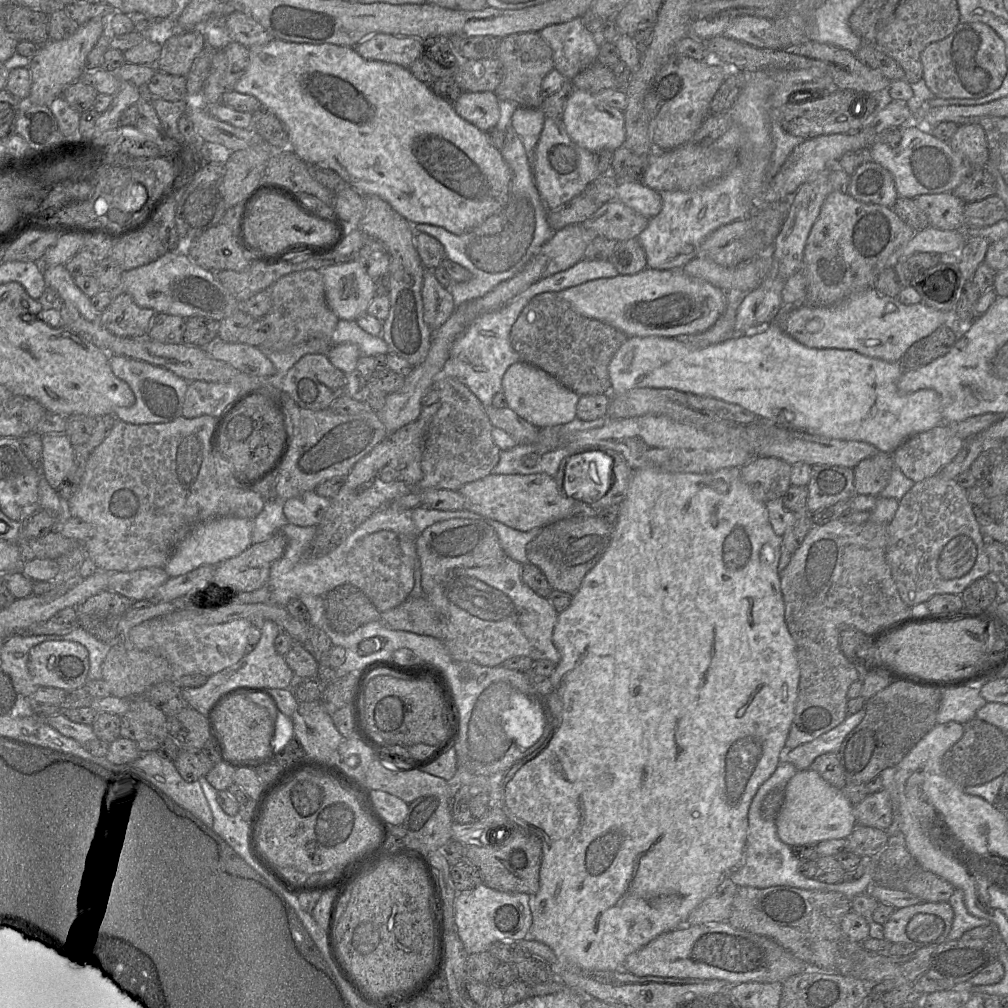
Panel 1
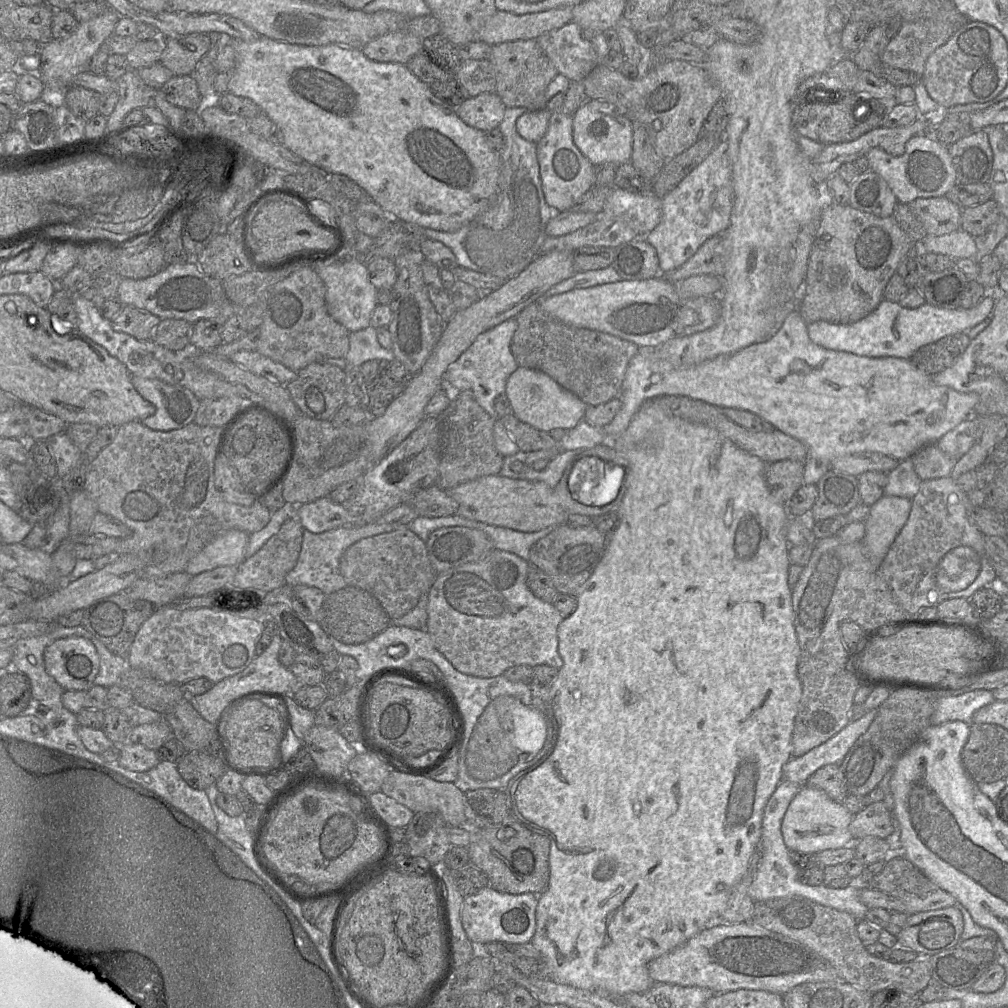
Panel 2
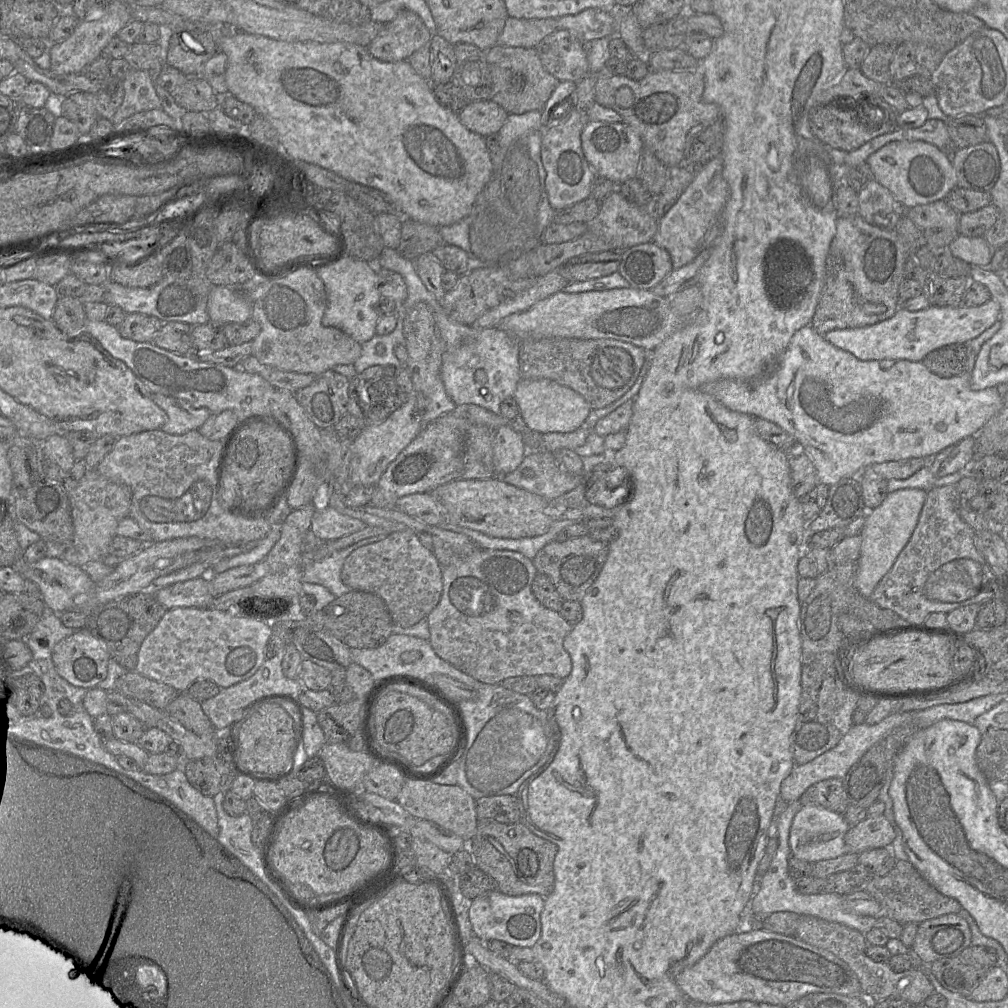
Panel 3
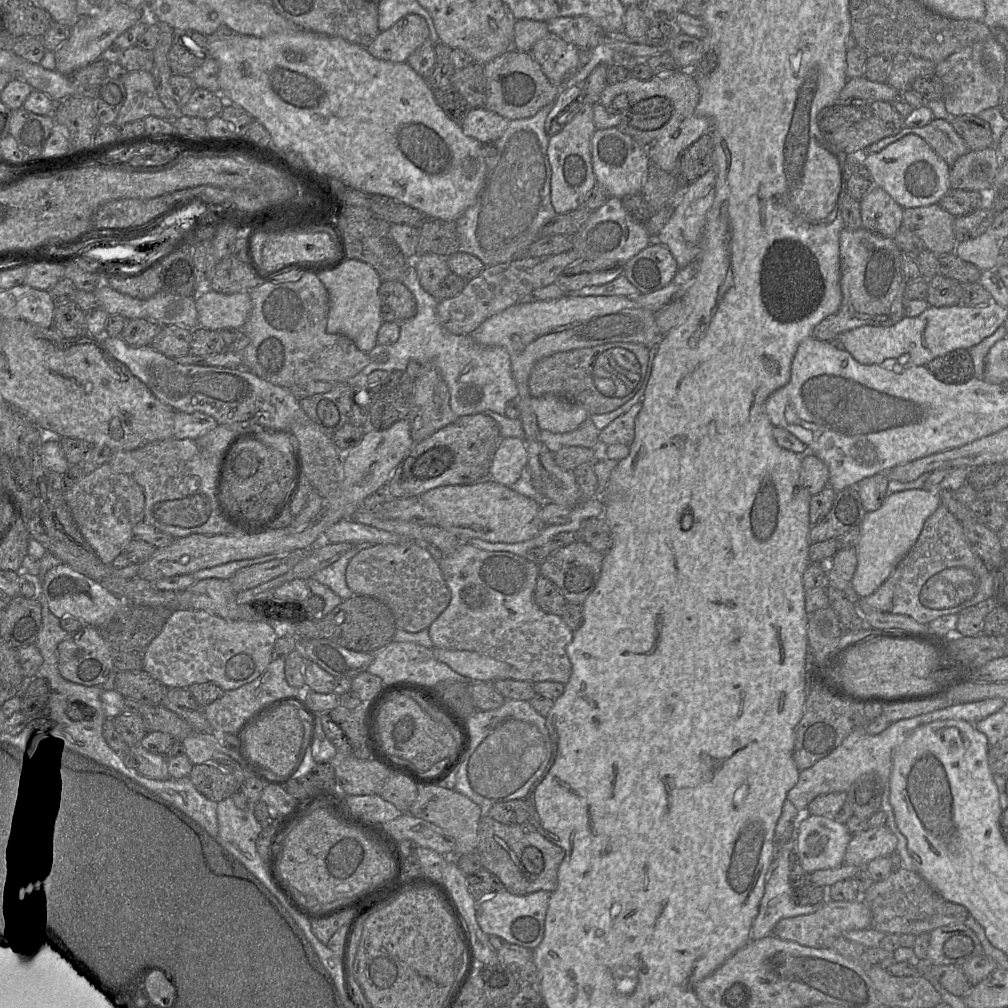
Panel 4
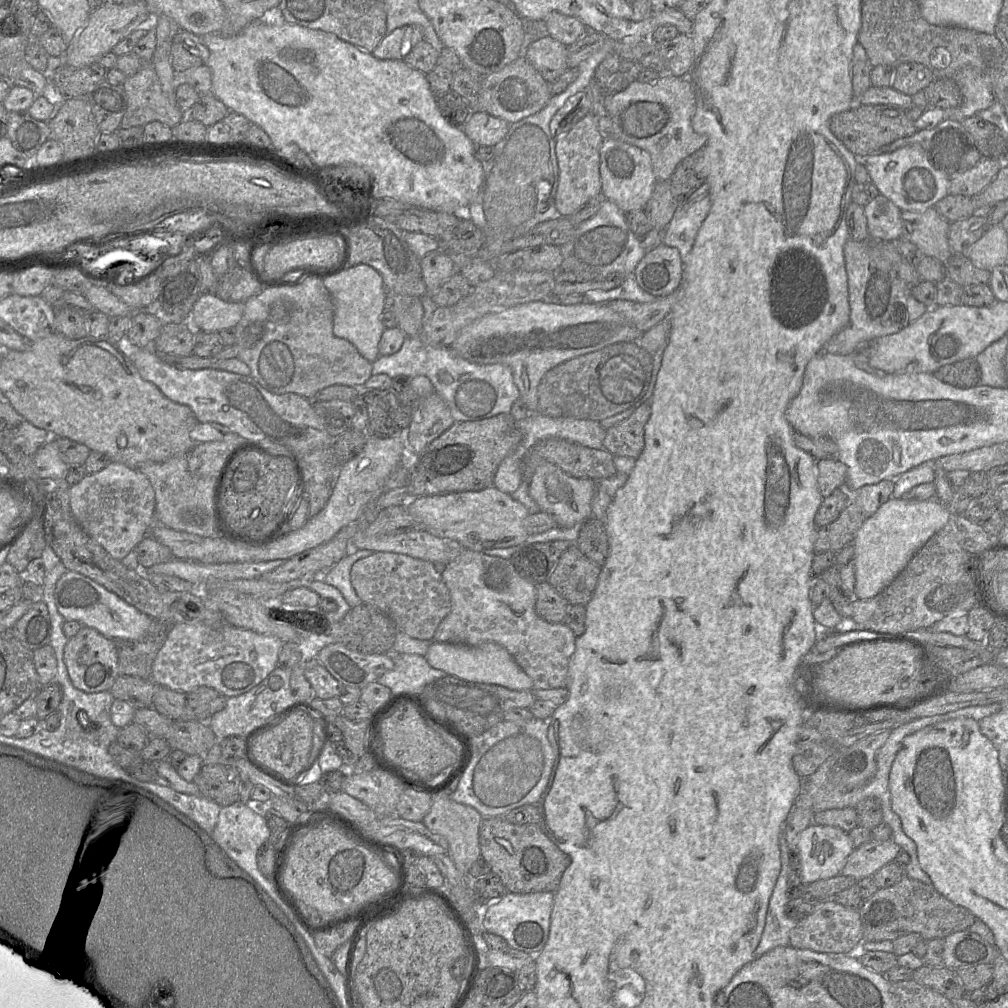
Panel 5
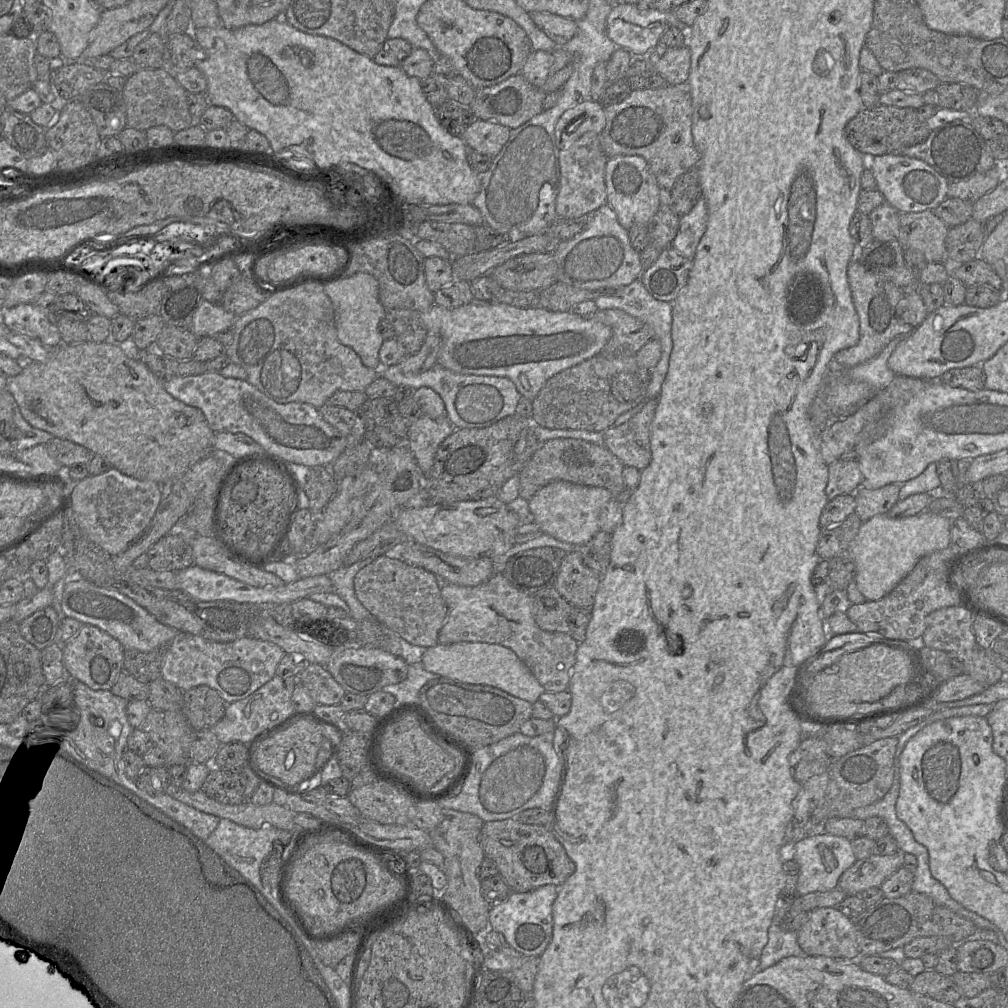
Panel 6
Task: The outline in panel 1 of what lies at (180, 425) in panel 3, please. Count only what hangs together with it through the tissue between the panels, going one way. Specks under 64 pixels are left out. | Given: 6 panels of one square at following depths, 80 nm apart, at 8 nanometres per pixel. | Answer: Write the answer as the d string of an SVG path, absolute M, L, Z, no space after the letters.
M109 355L109 363L115 376L126 382L135 395L134 405L115 409L113 415L117 420L132 424L153 424L168 423L182 416L187 380L165 368L125 356Z

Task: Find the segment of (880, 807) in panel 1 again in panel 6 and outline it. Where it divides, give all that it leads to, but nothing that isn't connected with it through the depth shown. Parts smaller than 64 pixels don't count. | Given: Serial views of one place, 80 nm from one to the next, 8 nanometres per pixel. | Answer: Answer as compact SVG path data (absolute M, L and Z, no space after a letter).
M903 852L895 855L871 855L864 860L856 860L843 872L837 887L846 895L859 895L862 891L880 887L884 880L902 867Z

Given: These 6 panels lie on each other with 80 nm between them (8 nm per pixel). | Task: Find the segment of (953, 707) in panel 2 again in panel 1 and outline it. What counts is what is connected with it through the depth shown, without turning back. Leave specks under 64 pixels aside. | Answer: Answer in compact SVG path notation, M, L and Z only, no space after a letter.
M979 685L943 690L936 723L955 721L965 724L974 719L977 711L986 703L988 702L981 695Z

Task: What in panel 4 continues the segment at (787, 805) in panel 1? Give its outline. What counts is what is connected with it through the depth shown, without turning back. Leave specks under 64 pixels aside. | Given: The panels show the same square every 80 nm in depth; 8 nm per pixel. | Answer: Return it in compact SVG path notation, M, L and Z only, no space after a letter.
M804 814L796 828L796 852L801 866L810 874L840 866L851 840L846 824Z

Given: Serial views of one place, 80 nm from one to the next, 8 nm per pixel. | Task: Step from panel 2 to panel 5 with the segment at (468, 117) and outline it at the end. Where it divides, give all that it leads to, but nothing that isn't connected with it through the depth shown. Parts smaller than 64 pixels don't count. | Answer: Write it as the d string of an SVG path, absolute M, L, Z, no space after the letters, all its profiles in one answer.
M473 110L463 127L463 131L477 147L494 147L504 138L508 128L507 121L483 111Z

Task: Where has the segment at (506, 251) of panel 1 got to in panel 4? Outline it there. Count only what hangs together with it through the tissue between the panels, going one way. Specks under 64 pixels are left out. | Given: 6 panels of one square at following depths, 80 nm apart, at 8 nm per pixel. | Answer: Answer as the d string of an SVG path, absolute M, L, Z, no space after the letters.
M554 102L544 106L529 118L509 121L506 130L495 142L496 155L485 160L486 182L476 202L455 221L460 251L476 256L485 267L505 263L520 256L539 237L543 225L556 215L551 203L551 167L547 156L549 136L545 131L545 120L553 104Z

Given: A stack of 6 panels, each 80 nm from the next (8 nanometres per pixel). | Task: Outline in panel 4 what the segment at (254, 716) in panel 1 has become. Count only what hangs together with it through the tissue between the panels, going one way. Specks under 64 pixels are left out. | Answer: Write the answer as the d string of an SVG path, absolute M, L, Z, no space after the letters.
M276 702L265 708L261 717L245 729L242 743L246 755L263 769L267 778L287 780L296 770L303 736L304 727L298 709Z

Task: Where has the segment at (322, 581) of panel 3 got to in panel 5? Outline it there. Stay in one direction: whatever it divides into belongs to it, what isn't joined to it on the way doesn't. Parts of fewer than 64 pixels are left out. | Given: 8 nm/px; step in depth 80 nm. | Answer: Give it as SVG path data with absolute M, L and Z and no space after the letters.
M352 549L337 564L321 573L321 579L326 584L339 590L350 607L355 607L362 602L353 590L350 582L351 567L357 560L370 555L372 552L374 551Z

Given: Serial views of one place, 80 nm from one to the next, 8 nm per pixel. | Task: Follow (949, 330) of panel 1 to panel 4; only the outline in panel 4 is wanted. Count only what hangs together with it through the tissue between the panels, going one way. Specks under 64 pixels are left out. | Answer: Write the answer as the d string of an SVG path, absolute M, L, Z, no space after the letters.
M970 349L953 350L936 357L926 367L945 383L965 383L974 377L973 355Z

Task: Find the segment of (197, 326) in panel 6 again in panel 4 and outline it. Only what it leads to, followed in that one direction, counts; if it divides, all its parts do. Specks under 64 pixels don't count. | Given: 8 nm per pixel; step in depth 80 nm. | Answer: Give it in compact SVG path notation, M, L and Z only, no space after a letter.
M204 287L195 297L198 326L212 331L242 328L250 316L250 292L223 294Z

